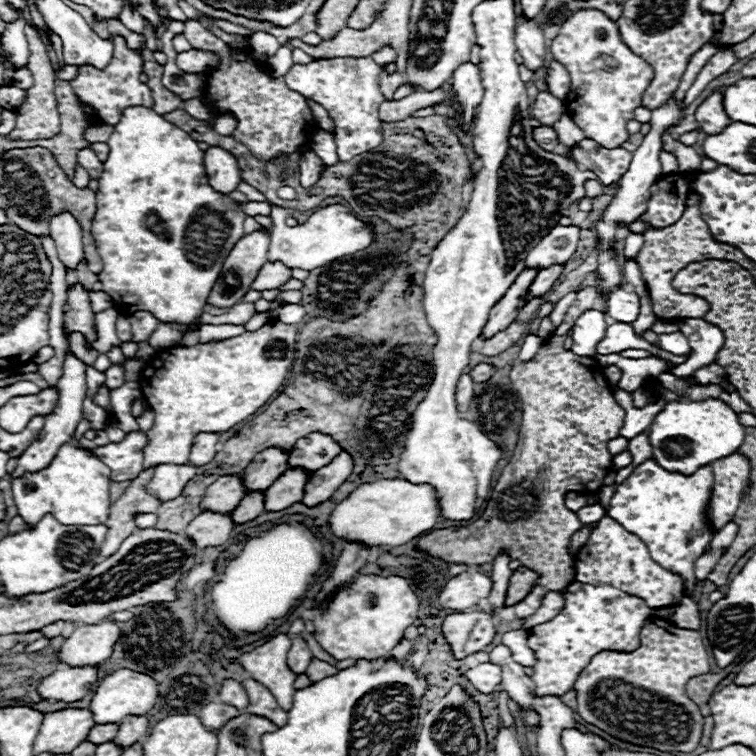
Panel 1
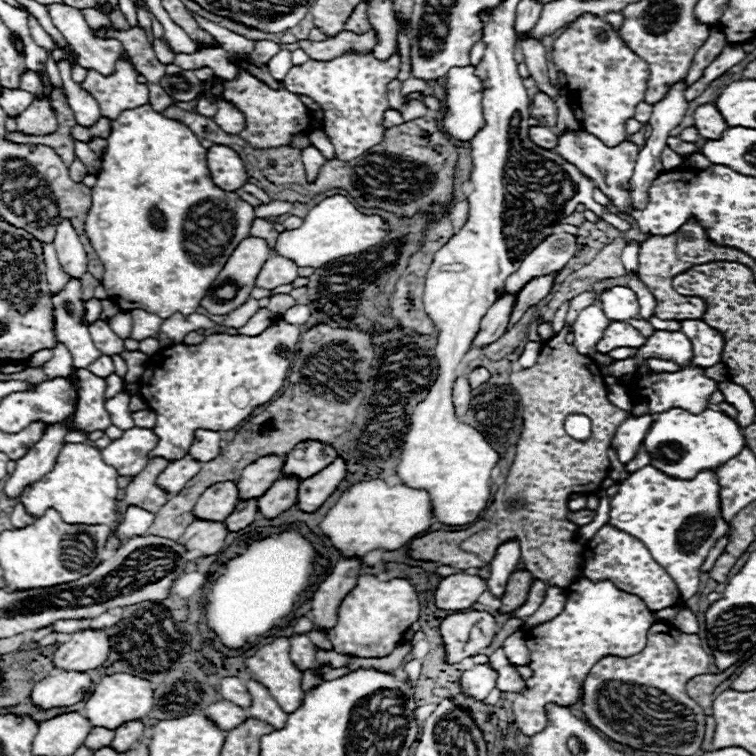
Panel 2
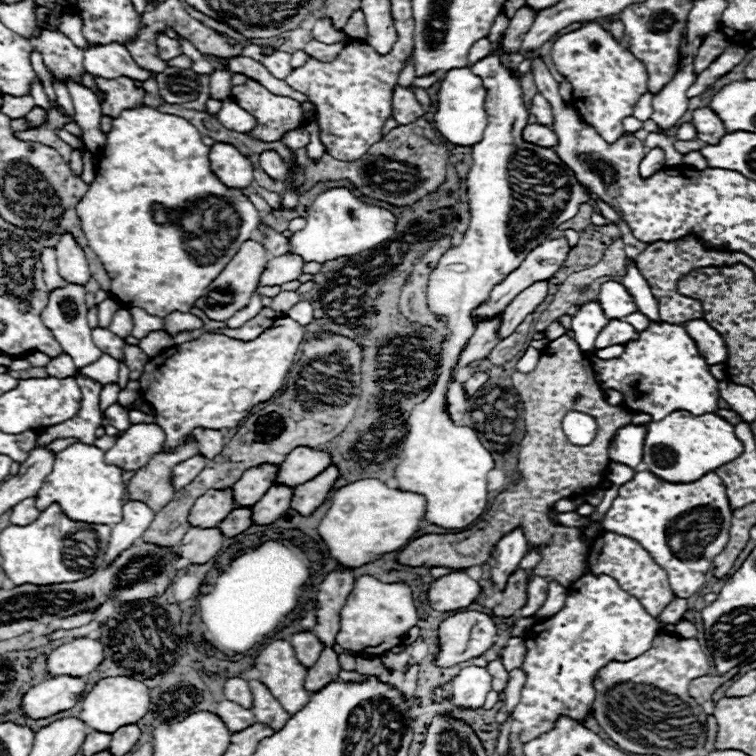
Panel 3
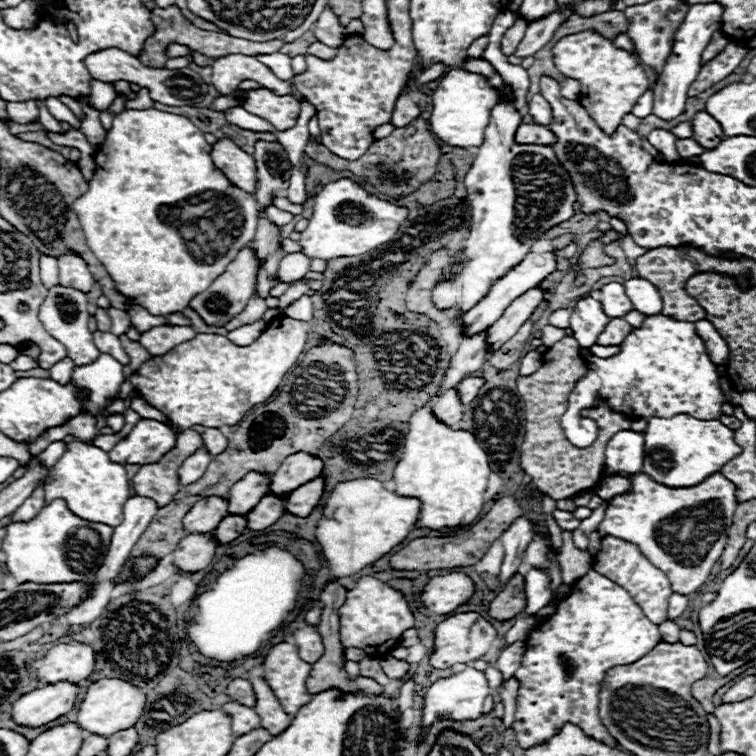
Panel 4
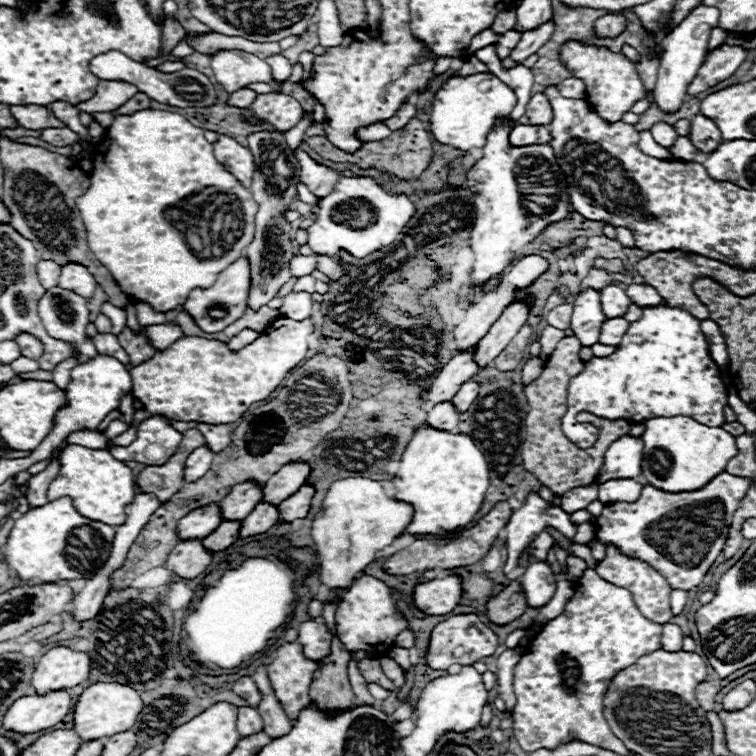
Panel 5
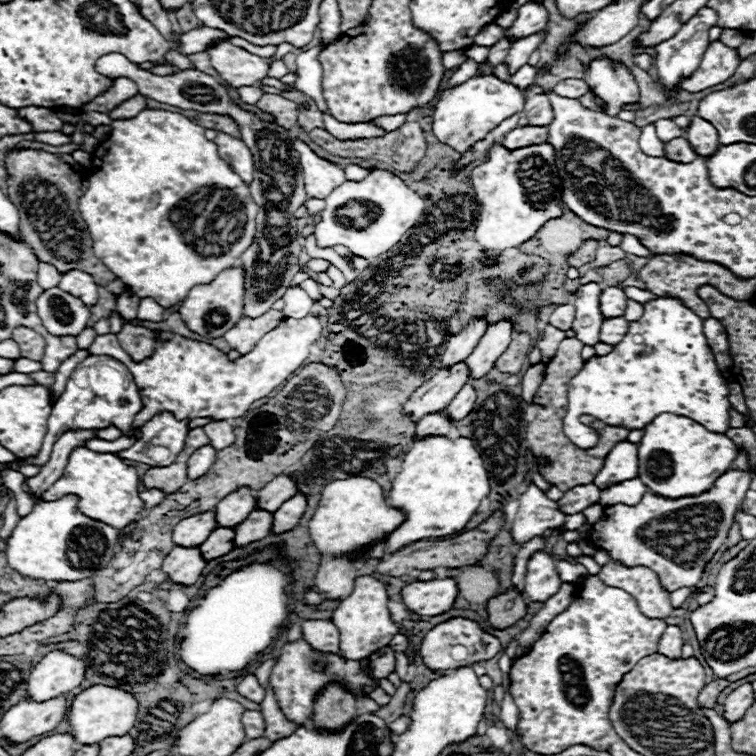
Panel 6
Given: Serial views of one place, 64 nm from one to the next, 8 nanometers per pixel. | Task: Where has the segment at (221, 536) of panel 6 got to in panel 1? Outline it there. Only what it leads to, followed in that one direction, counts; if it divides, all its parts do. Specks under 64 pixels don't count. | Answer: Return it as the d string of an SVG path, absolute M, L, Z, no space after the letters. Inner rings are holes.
M248 492L232 512L232 522L244 524L254 520L262 512L264 512L264 492Z

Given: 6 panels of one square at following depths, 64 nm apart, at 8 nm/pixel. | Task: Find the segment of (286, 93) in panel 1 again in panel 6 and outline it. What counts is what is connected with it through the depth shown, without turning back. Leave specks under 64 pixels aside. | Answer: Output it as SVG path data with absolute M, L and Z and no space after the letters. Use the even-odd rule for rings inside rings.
M264 94L258 104L256 104L262 112L268 112L272 116L274 122L278 122L280 126L284 126L286 130L290 130L292 126L296 126L296 118L298 118L298 108L292 100L286 100L280 94Z

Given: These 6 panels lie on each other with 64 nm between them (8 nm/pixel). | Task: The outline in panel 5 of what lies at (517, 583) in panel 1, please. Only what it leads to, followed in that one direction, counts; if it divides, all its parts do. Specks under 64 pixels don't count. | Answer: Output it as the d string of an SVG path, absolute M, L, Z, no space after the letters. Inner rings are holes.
M514 580L498 596L490 598L486 608L488 608L488 618L492 624L502 626L502 624L508 624L508 622L520 618L528 608L522 584L518 580Z

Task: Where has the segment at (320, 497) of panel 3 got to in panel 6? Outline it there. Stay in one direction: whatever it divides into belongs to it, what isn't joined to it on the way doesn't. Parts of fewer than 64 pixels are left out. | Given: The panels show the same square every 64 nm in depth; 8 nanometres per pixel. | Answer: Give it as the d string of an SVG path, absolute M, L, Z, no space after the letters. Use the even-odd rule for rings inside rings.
M302 494L292 496L290 500L286 500L276 512L274 512L274 524L272 524L272 532L274 534L282 534L292 530L292 526L296 526L296 522L302 518L306 508L306 498Z

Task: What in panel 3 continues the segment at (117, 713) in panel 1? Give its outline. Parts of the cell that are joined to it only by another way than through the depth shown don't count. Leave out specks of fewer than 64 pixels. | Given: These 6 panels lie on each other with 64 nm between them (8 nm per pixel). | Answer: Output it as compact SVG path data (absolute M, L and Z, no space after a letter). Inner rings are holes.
M114 676L114 678L102 678L94 684L94 688L82 698L82 712L80 720L86 722L92 730L100 730L106 734L116 732L120 726L136 724L150 708L150 696L148 688L142 682L136 682L126 676Z

